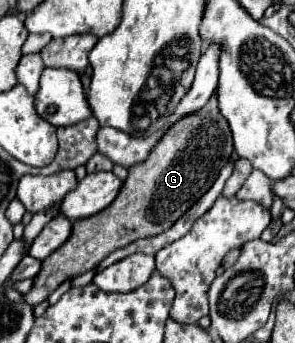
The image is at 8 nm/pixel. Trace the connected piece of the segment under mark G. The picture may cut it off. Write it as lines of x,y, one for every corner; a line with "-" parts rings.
214,95
200,111
196,111
196,115
176,123
158,141
146,161
128,169
128,179
112,205
100,211
100,215
74,221
72,235
62,247
44,259
40,273
34,277
32,289
24,295
24,301
30,307
36,307
38,303
46,301
58,285
94,269
112,251
136,239
164,233
212,187
232,151
232,133
228,131
228,123
224,123
216,111

